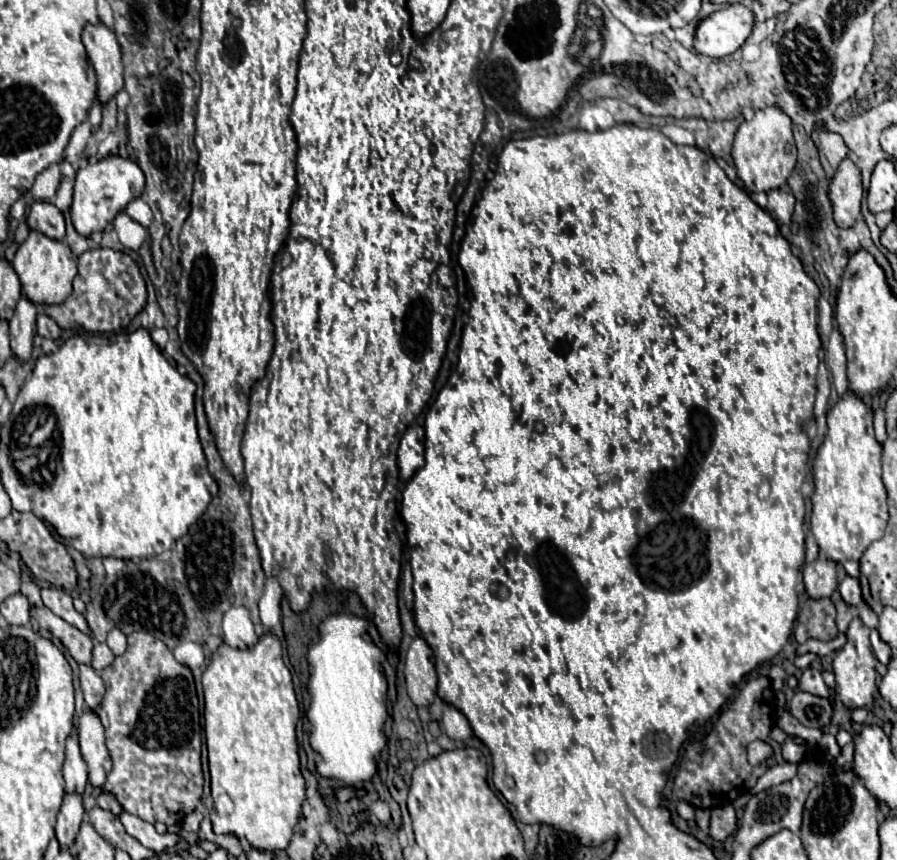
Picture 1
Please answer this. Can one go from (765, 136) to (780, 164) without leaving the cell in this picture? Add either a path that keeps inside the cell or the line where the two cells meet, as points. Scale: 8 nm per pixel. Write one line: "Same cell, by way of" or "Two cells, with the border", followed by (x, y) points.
Same cell, by way of (780, 145)

